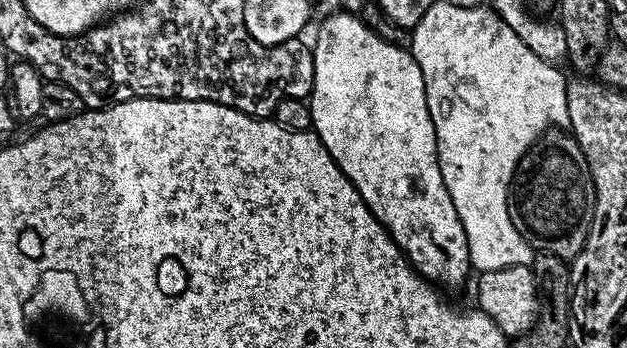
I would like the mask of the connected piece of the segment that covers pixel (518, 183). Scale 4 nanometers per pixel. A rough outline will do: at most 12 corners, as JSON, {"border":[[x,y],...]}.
{"border":[[544,131],[507,212],[532,252],[573,261],[595,182],[575,136]]}

